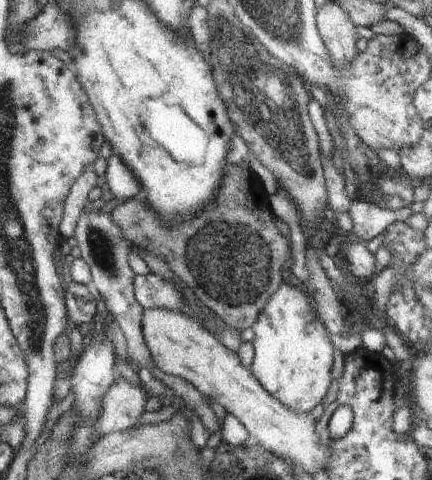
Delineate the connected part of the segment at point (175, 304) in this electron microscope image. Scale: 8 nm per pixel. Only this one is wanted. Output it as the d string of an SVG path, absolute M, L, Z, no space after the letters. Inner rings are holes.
M152 272L147 275L135 275L134 296L138 304L146 309L168 309L175 313L183 312L183 296L166 279Z

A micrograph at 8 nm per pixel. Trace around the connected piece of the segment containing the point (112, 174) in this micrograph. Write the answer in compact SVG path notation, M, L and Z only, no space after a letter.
M113 152L107 159L107 169L105 171L105 185L113 192L114 198L125 201L142 193L143 186L140 181L127 169L125 162Z

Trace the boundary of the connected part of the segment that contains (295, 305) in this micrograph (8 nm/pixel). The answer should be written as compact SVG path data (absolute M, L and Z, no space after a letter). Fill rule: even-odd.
M282 282L267 300L253 329L255 355L248 368L251 376L288 410L310 413L321 404L332 386L334 356L329 332L315 313L311 298L304 291Z

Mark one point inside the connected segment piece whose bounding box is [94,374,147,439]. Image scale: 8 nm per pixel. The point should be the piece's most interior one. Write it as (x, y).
(124, 403)

